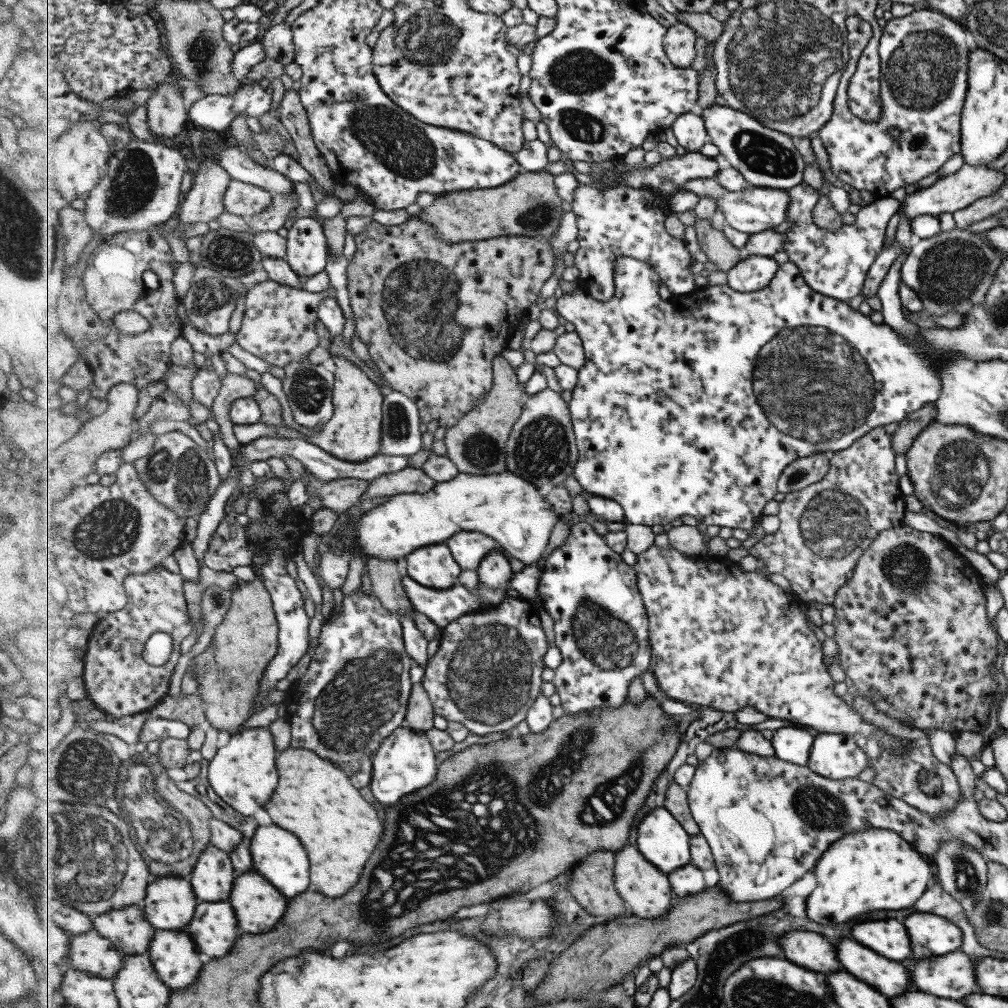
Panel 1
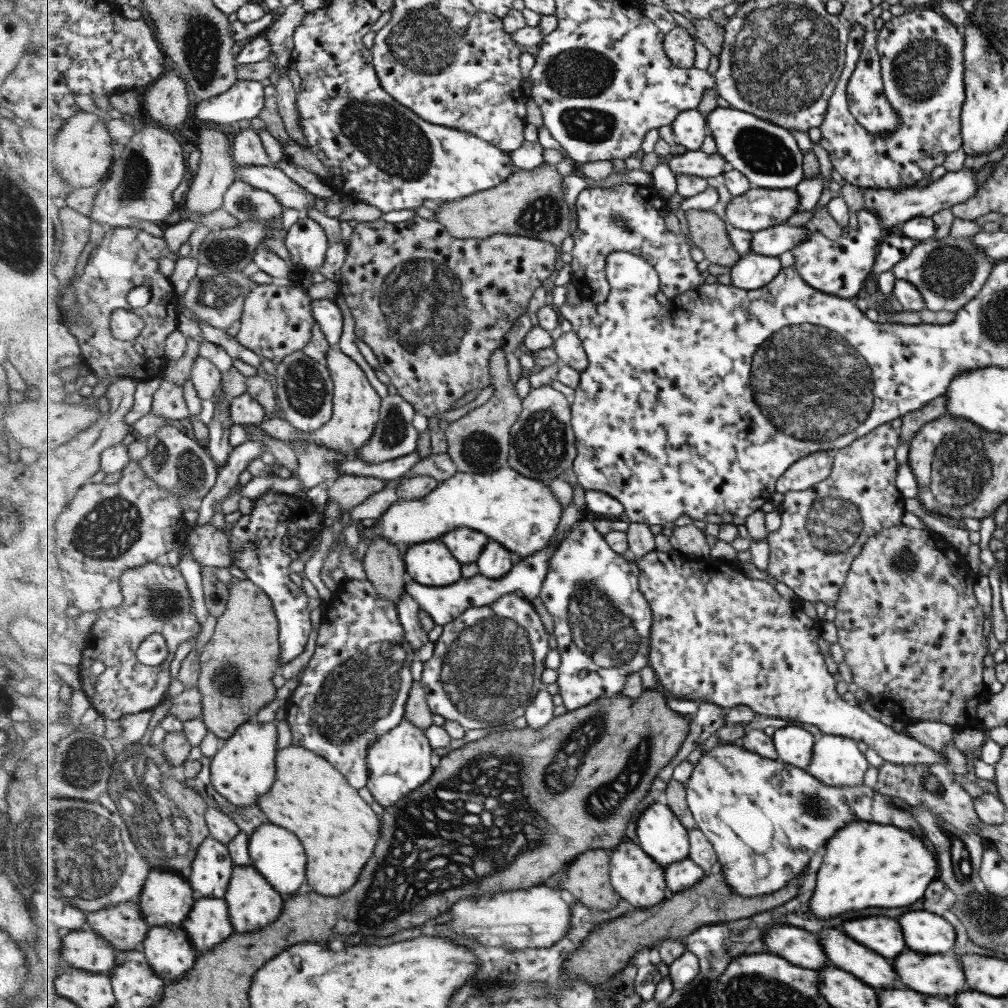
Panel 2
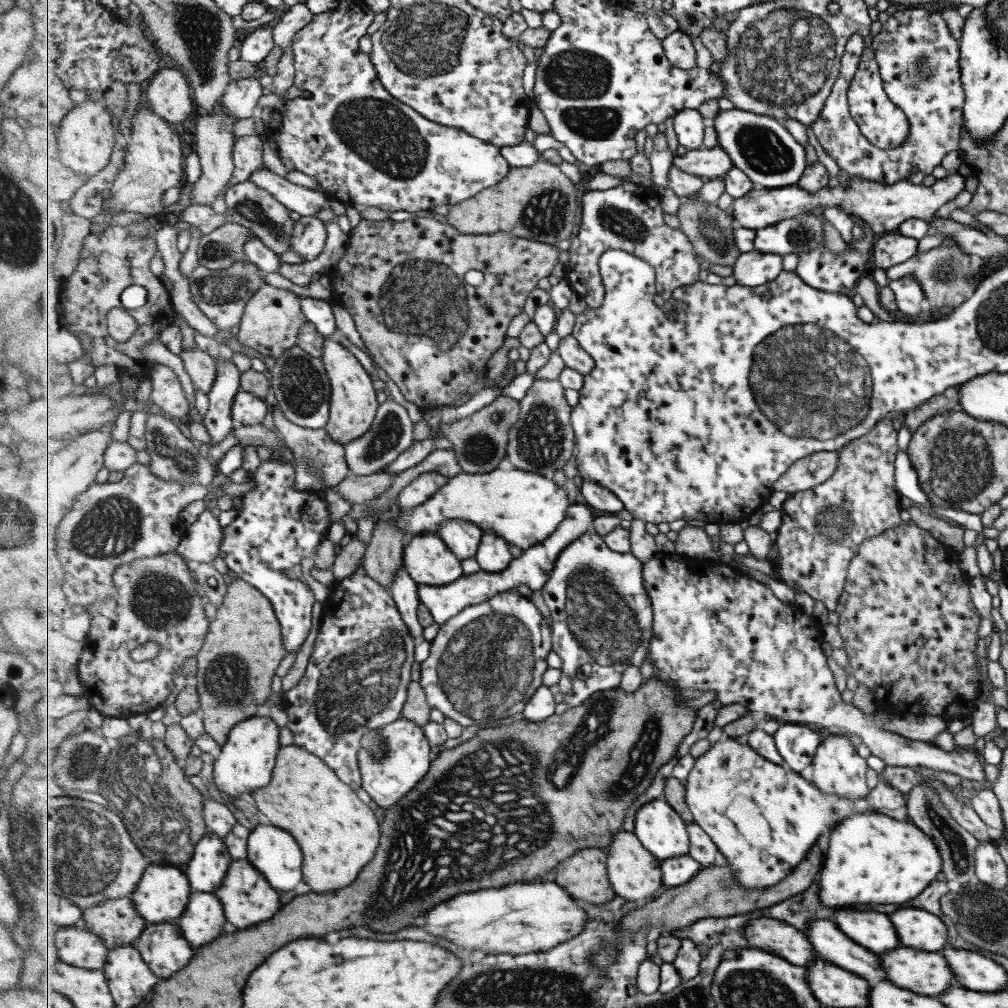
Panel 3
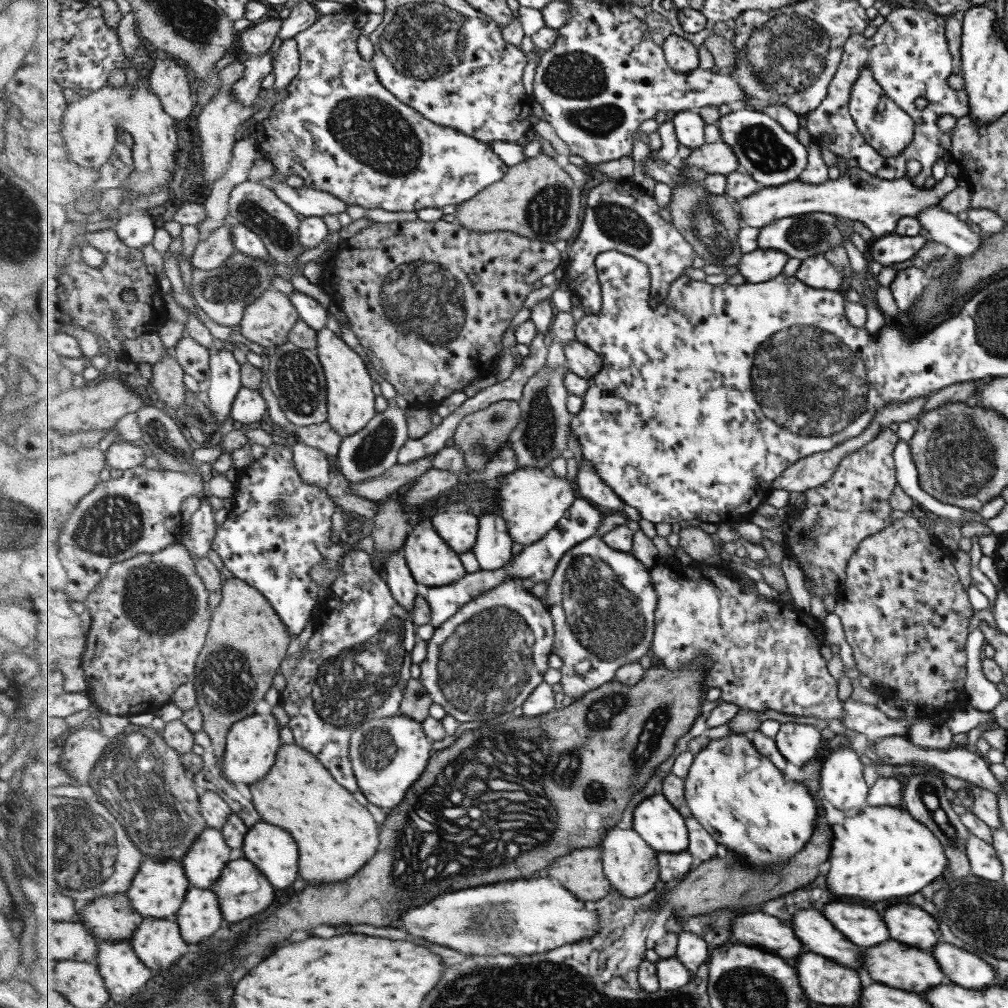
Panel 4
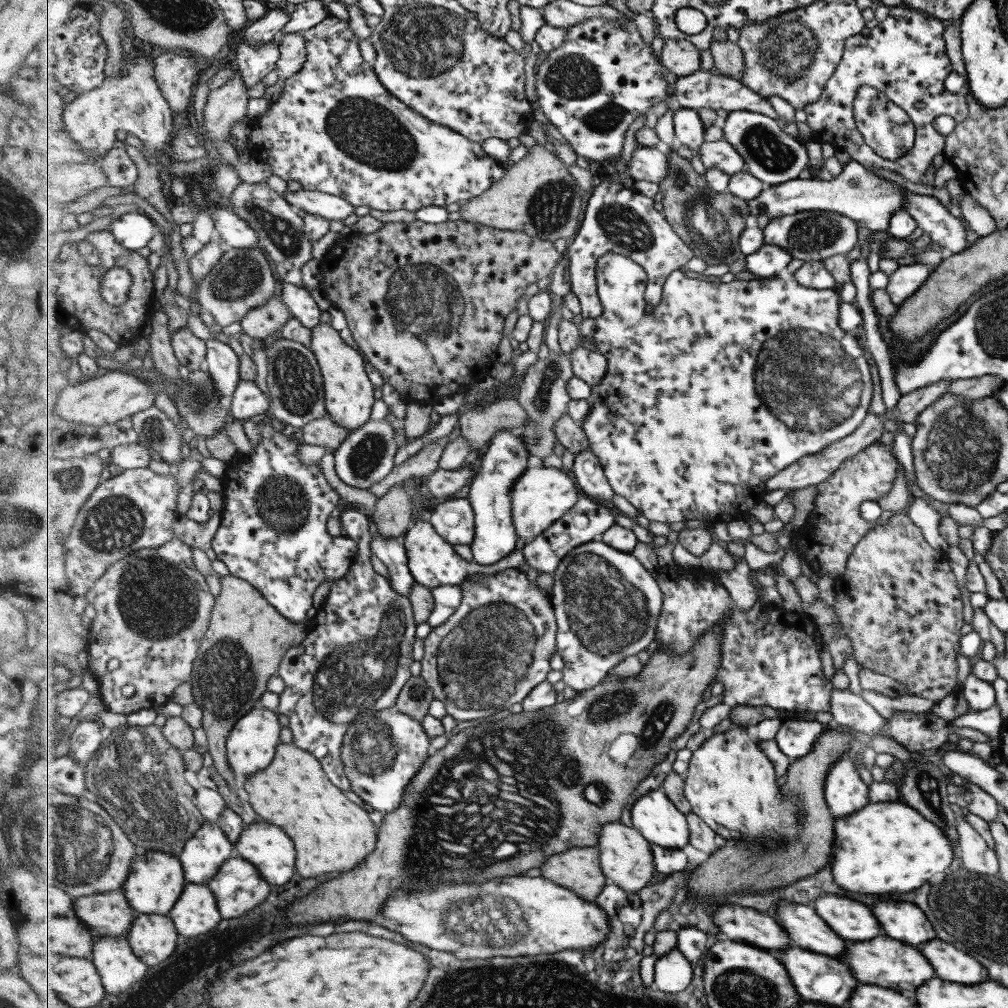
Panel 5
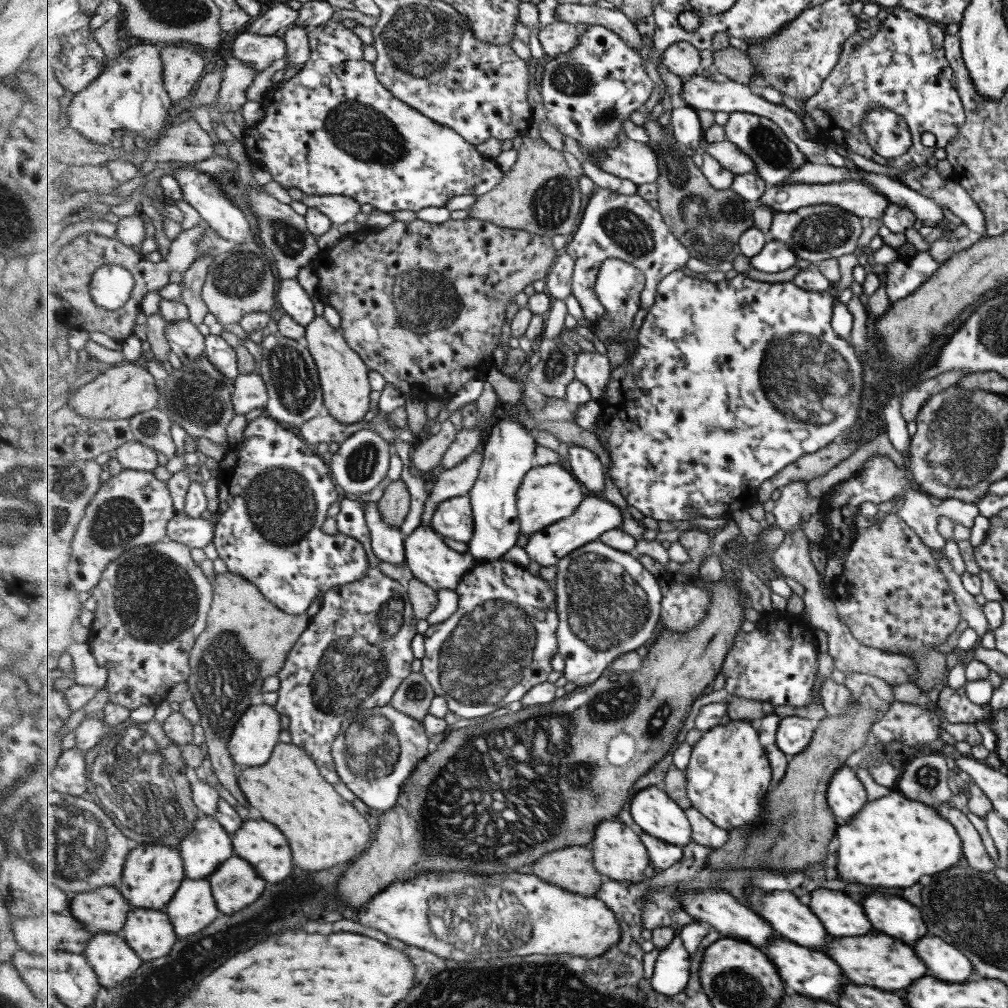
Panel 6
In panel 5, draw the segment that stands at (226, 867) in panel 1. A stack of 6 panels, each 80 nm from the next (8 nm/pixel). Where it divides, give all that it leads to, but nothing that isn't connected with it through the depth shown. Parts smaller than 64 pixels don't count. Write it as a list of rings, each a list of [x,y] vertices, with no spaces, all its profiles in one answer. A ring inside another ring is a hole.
[[[206,820],[188,839],[179,857],[184,864],[187,882],[209,884],[231,856],[233,843],[220,823]]]

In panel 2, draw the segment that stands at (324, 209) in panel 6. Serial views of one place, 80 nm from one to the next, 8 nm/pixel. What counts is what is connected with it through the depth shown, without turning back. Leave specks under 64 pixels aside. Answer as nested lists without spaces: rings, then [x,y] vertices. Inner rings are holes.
[[[234,160],[234,165],[236,166],[237,174],[243,181],[260,188],[261,190],[274,194],[276,199],[284,207],[309,212],[309,210],[315,206],[315,195],[310,193],[306,188],[303,188],[300,184],[297,184],[294,180],[291,180],[279,167],[253,164],[242,166],[242,164],[236,164],[236,160]]]

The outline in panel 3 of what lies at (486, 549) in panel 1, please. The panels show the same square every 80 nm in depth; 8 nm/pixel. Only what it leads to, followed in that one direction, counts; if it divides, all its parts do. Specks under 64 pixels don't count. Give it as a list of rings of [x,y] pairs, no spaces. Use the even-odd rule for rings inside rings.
[[[445,520],[437,532],[461,560],[476,557],[485,536],[484,530],[469,520]]]

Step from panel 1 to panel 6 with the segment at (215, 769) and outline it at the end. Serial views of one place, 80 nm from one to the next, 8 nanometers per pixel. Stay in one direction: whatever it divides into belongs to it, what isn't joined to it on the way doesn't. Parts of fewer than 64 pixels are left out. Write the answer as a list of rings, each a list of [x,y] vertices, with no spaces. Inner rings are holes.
[[[269,704],[251,705],[237,722],[229,752],[241,768],[263,766],[280,743],[281,713]]]

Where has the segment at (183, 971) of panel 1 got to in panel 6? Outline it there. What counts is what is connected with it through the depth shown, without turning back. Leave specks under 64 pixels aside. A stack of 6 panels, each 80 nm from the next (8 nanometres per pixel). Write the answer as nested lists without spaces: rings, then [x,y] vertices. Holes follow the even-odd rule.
[[[132,907],[124,928],[118,932],[144,961],[167,956],[177,942],[170,916],[165,910]]]

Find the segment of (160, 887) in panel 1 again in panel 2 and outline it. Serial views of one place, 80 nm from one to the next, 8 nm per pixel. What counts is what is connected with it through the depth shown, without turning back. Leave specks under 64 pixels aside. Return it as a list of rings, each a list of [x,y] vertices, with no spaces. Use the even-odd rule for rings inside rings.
[[[151,869],[139,900],[145,920],[152,927],[177,926],[188,919],[196,892],[185,876],[176,871]]]

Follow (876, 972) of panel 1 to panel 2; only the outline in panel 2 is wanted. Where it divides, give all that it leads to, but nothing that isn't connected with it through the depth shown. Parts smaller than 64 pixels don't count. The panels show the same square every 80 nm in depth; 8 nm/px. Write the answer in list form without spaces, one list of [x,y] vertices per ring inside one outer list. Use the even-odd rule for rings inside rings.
[[[835,928],[821,930],[821,940],[825,940],[825,952],[829,952],[829,962],[837,968],[845,968],[845,972],[853,972],[853,976],[861,976],[865,984],[875,988],[889,988],[895,982],[895,974],[891,964],[877,956],[875,952],[869,952],[861,944],[853,942],[845,934],[841,934]]]

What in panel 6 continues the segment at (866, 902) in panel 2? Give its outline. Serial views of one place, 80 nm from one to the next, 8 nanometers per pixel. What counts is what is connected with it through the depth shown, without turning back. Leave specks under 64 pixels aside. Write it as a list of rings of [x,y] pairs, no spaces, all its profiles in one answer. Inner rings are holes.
[[[896,789],[866,802],[851,819],[837,825],[835,835],[839,878],[869,888],[911,886],[957,864],[962,854],[959,835],[945,817]]]

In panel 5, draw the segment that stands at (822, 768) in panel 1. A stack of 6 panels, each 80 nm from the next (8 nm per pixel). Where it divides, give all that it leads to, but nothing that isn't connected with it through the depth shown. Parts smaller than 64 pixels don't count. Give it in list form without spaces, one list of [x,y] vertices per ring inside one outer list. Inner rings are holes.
[[[851,758],[835,761],[826,775],[824,799],[832,816],[844,817],[867,804],[867,786],[859,780],[859,774]]]

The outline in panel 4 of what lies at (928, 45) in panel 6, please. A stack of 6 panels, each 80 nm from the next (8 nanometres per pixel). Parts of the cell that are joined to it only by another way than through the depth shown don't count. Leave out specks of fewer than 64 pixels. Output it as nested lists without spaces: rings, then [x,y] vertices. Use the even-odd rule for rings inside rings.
[[[900,7],[891,10],[871,38],[865,39],[858,33],[845,42],[843,59],[827,88],[827,96],[815,110],[805,116],[805,129],[812,142],[823,149],[828,148],[836,157],[845,158],[847,167],[859,167],[871,176],[883,180],[905,178],[905,162],[917,160],[920,171],[910,178],[910,182],[917,187],[927,186],[931,179],[931,166],[935,160],[947,154],[951,146],[951,132],[939,131],[935,121],[942,114],[950,114],[957,120],[969,114],[966,92],[947,87],[947,77],[952,71],[953,61],[945,39],[944,17],[922,9]],[[863,67],[871,71],[871,78],[876,80],[886,97],[914,122],[911,143],[897,156],[885,158],[869,146],[860,136],[855,121],[848,112],[851,86]],[[915,98],[923,98],[927,105],[923,109],[915,109]]]

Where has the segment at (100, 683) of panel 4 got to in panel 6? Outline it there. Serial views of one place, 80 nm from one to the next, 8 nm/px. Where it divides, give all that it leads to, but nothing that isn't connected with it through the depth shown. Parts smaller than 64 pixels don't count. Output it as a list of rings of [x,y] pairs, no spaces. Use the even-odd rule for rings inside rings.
[[[161,542],[151,546],[141,546],[133,548],[132,551],[125,553],[120,559],[113,563],[109,563],[104,570],[100,583],[91,590],[91,595],[96,600],[96,611],[86,622],[82,625],[85,628],[84,639],[88,641],[92,648],[92,653],[97,659],[97,664],[100,667],[108,669],[108,684],[107,690],[109,692],[109,700],[115,704],[120,704],[135,710],[143,704],[152,704],[155,707],[159,706],[165,699],[168,698],[168,692],[179,684],[180,682],[188,682],[189,677],[192,675],[192,650],[196,646],[196,640],[203,635],[203,630],[207,628],[210,608],[214,599],[214,583],[205,576],[203,568],[199,568],[198,564],[193,562],[191,558],[191,548],[179,542]]]

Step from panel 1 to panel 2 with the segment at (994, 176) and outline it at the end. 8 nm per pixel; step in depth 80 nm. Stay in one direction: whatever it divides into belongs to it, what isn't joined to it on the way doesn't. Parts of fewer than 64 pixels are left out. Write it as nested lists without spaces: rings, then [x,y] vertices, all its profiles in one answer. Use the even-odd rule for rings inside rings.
[[[960,169],[956,172],[946,172],[937,180],[930,181],[921,188],[903,187],[895,191],[886,188],[860,188],[862,192],[863,206],[865,210],[872,210],[880,220],[880,227],[887,232],[891,226],[905,222],[915,217],[930,218],[942,208],[950,209],[954,204],[965,202],[975,194],[980,187],[973,181],[973,169]]]

